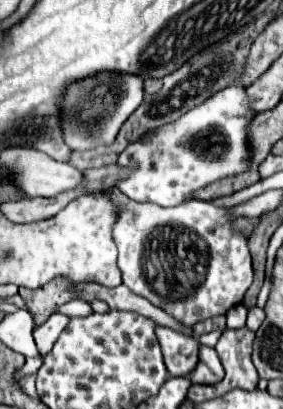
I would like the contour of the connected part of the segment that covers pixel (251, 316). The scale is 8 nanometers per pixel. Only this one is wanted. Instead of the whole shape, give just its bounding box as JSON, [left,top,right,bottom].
[247,308,265,330]

